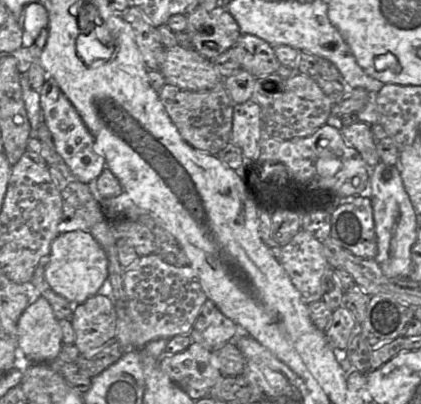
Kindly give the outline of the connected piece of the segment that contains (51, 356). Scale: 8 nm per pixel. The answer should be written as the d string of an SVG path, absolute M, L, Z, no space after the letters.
M40 296L19 318L17 347L22 358L30 362L49 363L58 358L62 332L49 302Z

